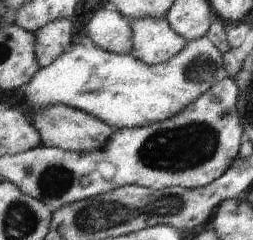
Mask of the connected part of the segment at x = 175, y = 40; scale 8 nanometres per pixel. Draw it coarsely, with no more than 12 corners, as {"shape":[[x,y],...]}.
{"shape":[[162,18],[127,19],[132,56],[164,64],[186,41]]}

